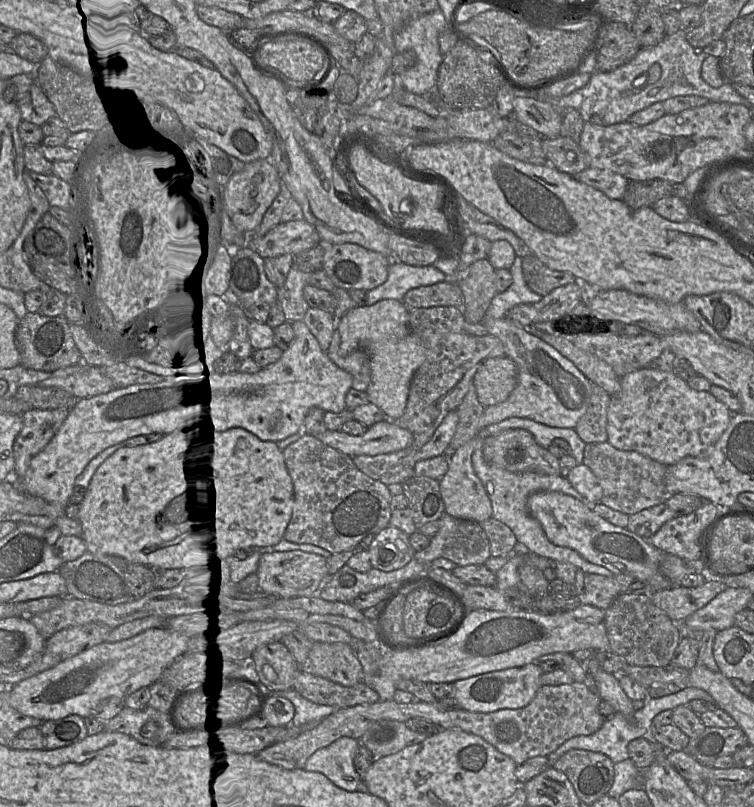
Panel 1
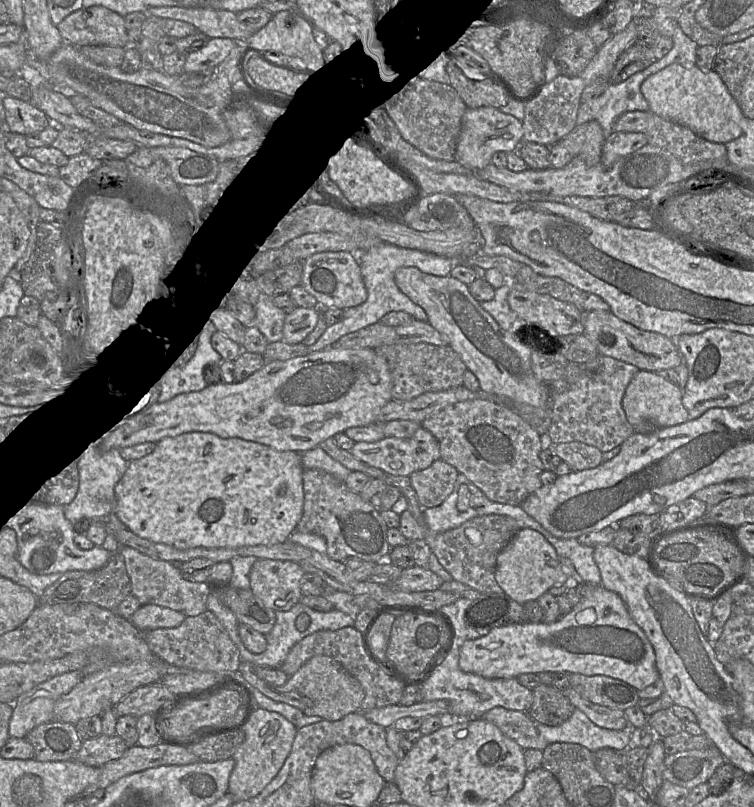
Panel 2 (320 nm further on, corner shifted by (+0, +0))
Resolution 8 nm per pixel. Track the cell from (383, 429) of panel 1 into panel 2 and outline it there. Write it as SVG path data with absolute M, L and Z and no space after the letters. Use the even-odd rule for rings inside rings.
M422 425L411 438L386 436L377 442L355 442L350 452L368 465L396 476L410 476L441 458L438 440Z

